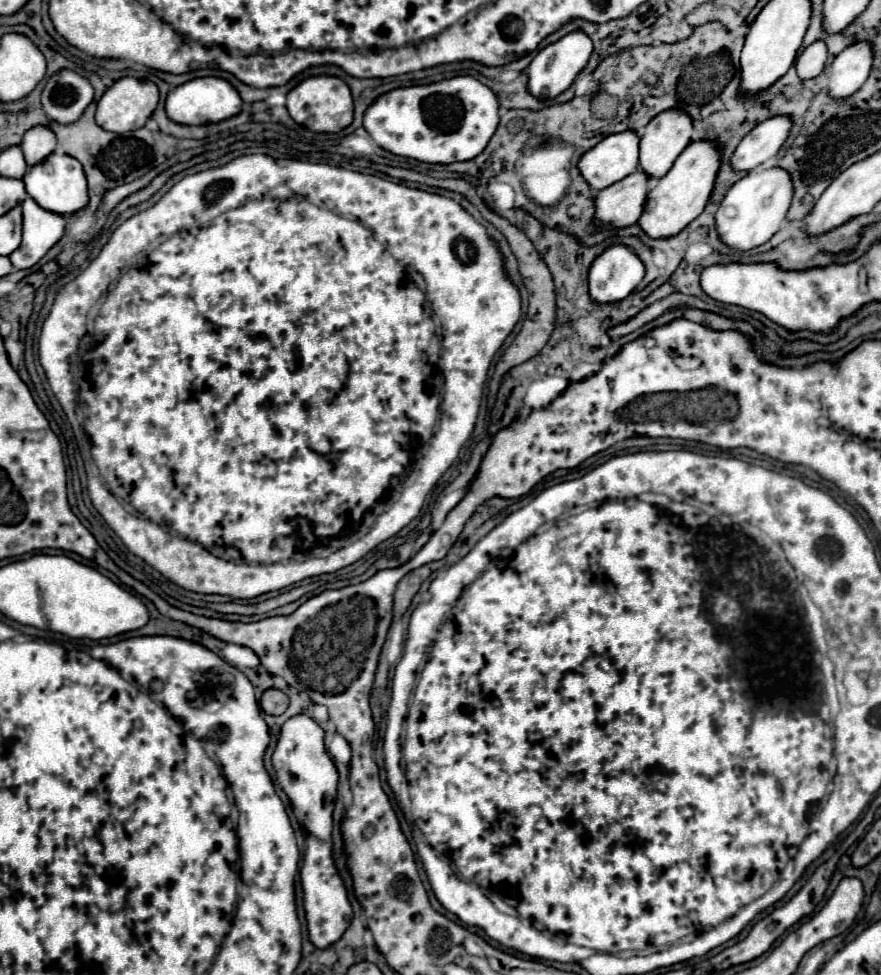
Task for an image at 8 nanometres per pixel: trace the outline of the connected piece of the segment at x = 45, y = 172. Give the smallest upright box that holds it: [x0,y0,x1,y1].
[24,155,88,217]

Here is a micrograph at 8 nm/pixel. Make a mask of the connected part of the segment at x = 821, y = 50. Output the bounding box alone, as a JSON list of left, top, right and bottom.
[796,41,826,79]

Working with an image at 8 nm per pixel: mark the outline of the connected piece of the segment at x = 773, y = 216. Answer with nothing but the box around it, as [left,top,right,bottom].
[716,167,792,251]

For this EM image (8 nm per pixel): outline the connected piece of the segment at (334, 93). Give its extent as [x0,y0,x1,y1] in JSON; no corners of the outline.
[286,75,354,133]

